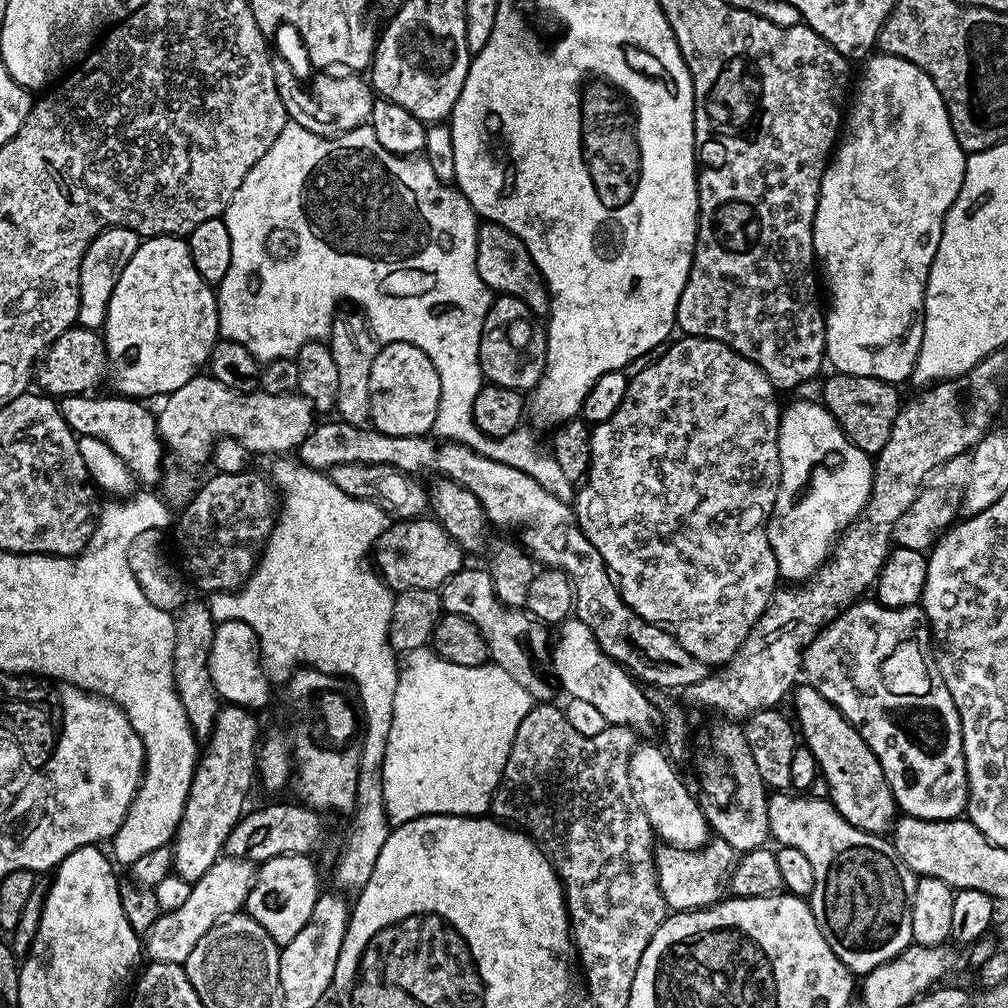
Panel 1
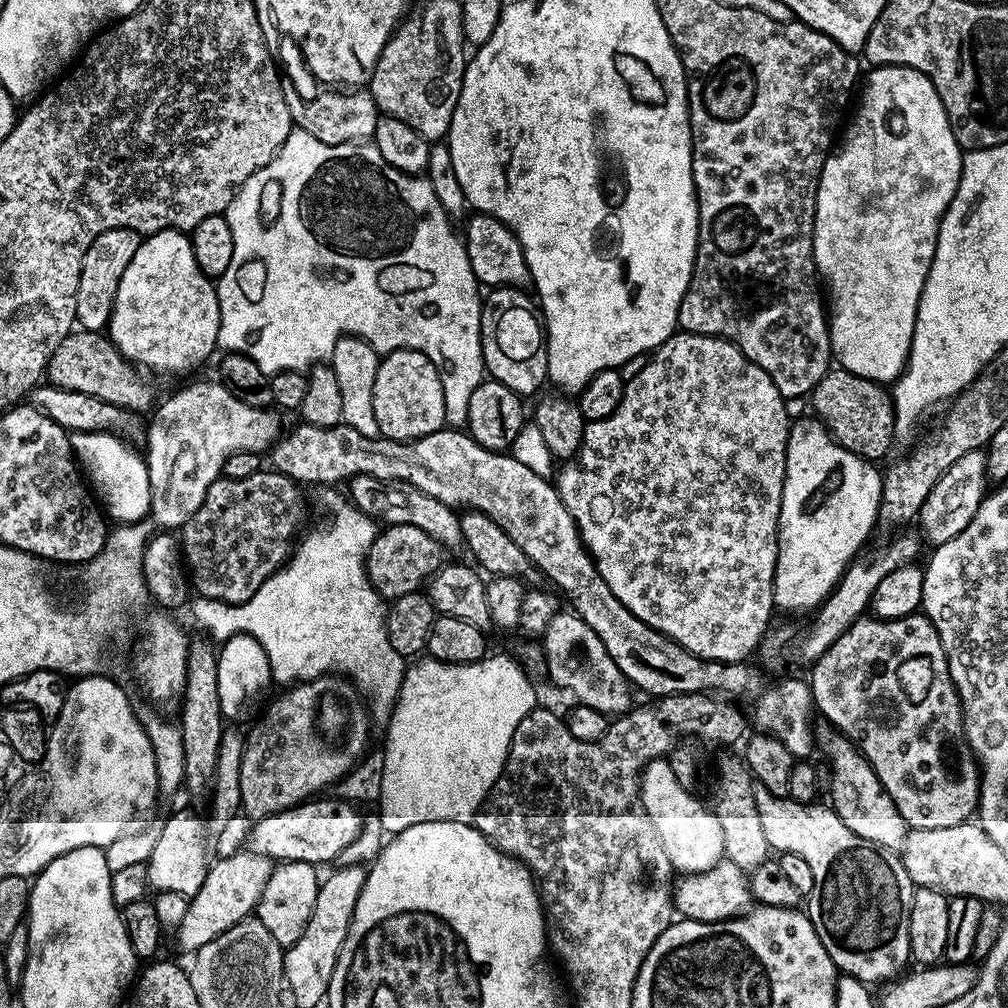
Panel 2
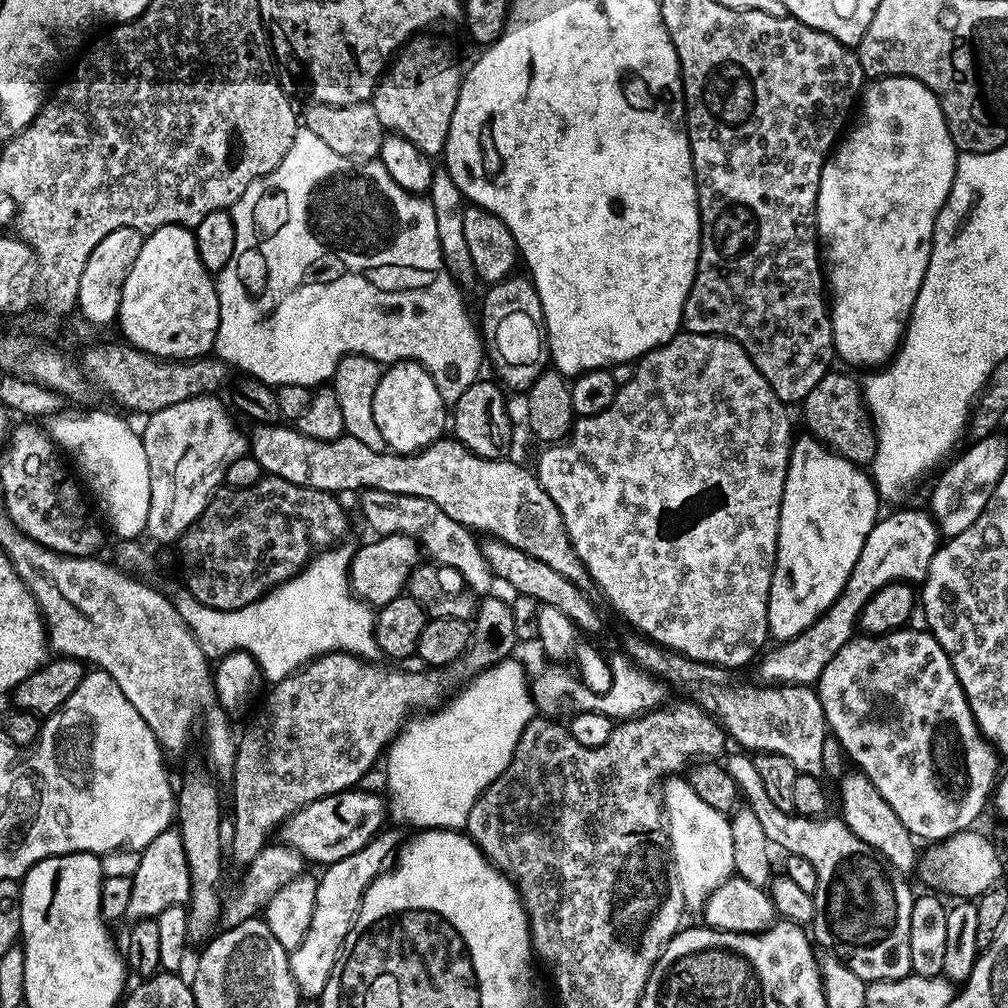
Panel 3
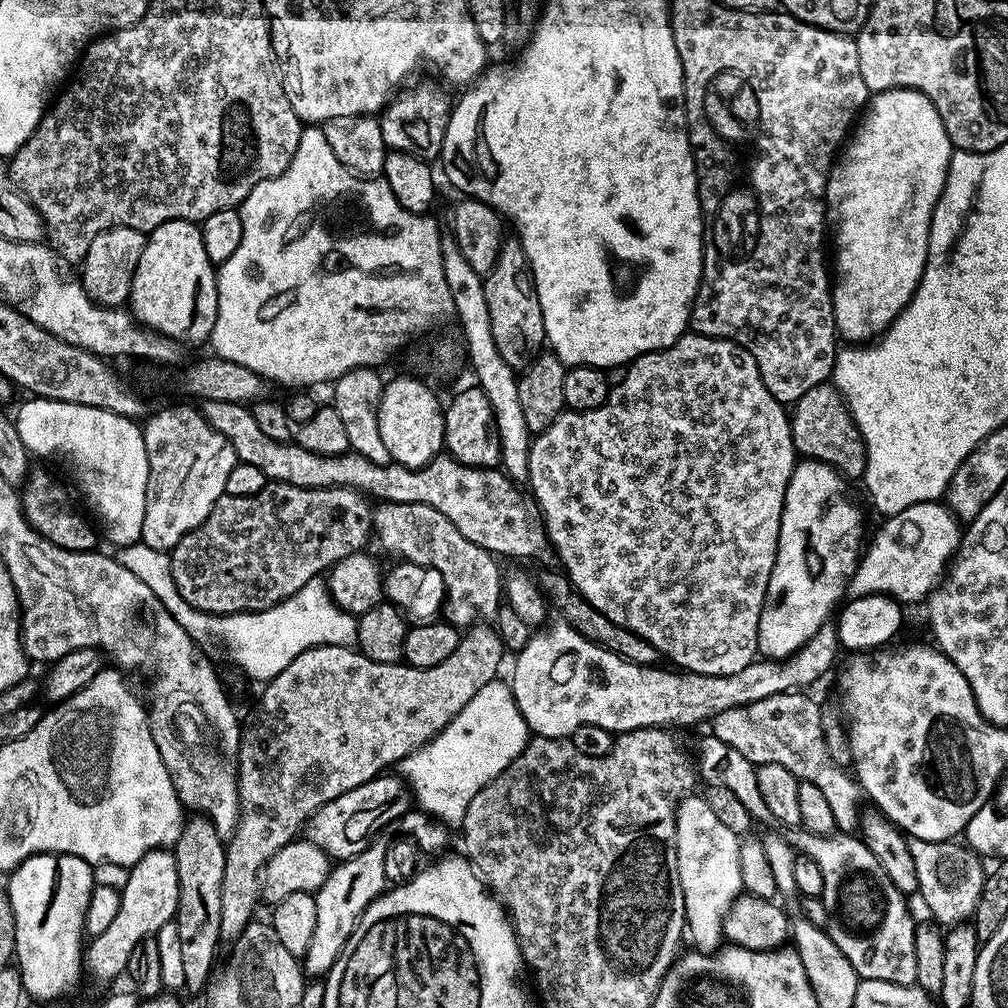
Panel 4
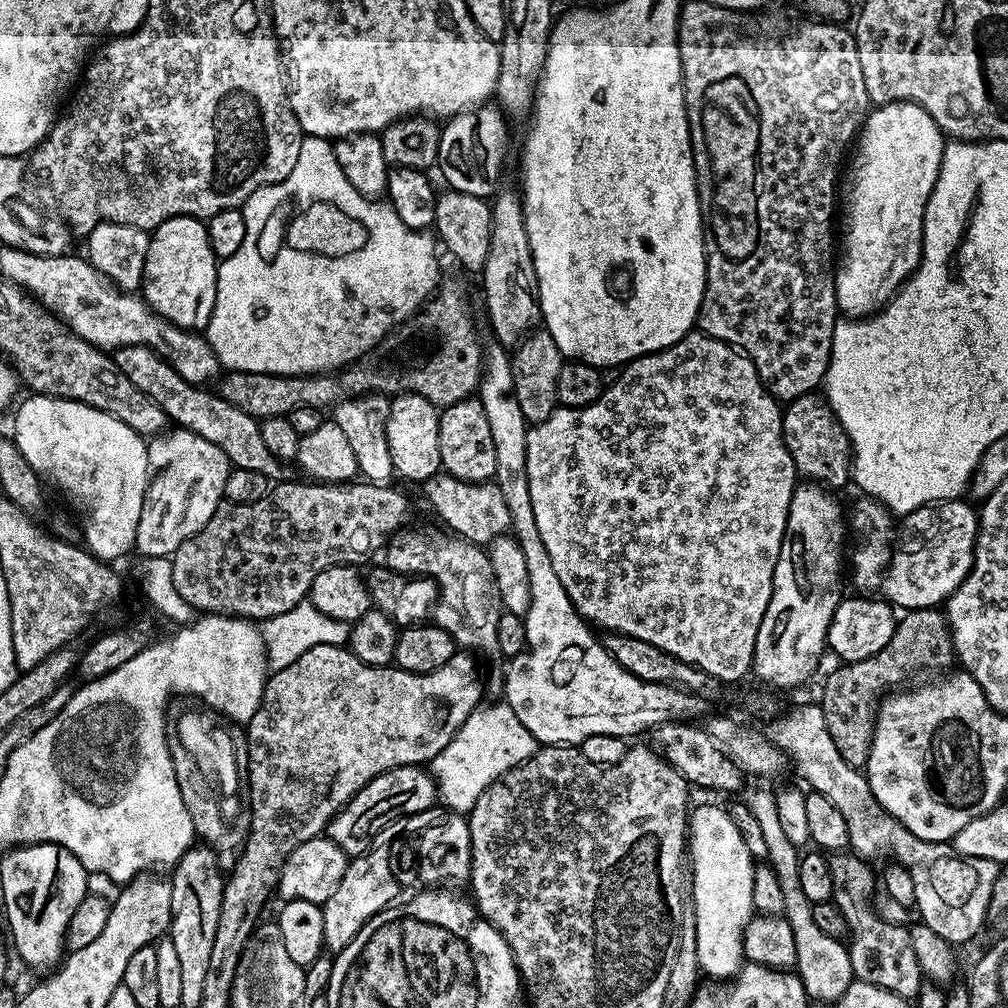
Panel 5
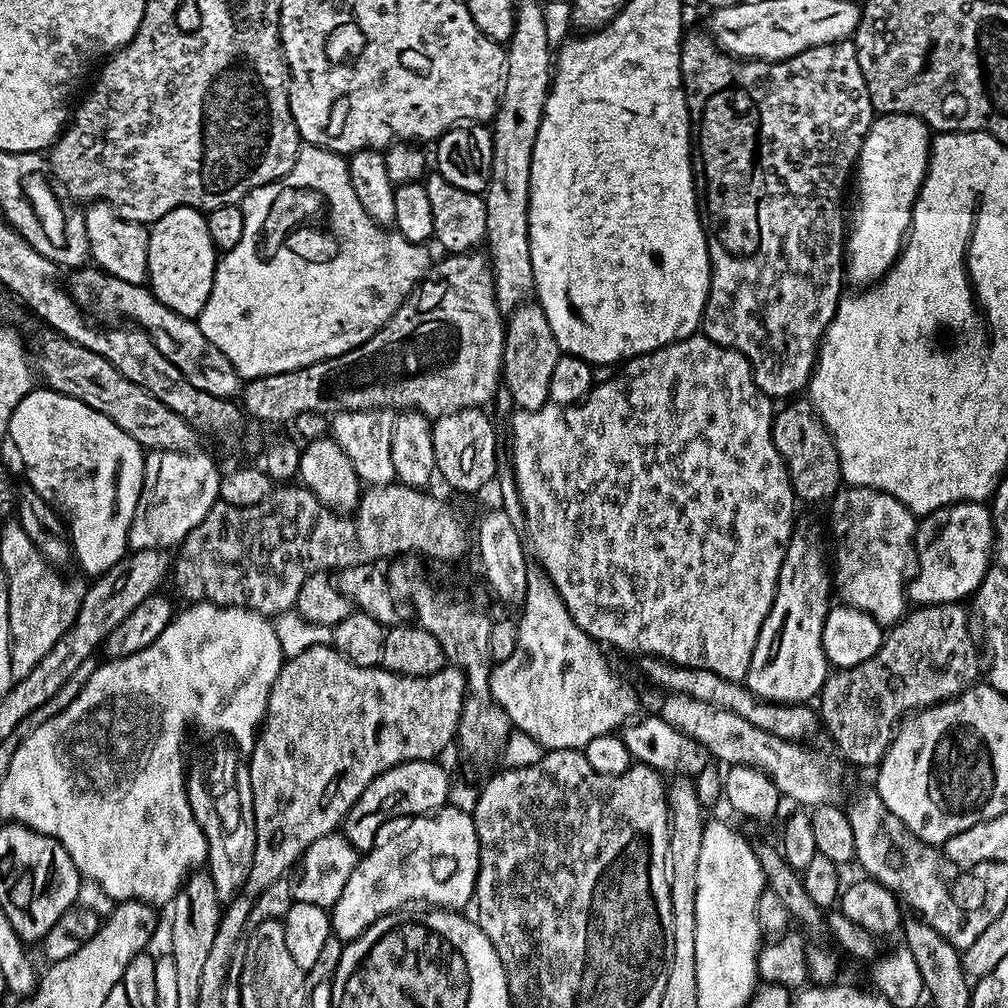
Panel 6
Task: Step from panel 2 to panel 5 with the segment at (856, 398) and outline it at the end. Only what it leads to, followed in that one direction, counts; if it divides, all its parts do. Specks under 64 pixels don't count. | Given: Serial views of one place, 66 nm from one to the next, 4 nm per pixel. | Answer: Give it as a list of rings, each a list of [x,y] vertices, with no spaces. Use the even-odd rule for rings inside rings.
[[[809,394],[787,401],[782,415],[784,441],[797,473],[805,481],[815,482],[829,490],[849,487],[852,478],[852,444],[823,395]]]

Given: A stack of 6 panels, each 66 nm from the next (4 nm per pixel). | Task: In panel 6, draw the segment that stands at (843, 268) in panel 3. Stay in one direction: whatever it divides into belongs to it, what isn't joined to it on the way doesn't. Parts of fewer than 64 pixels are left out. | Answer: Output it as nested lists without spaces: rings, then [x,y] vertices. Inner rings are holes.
[[[880,114],[873,119],[870,130],[866,134],[866,138],[862,142],[862,150],[860,157],[856,159],[856,167],[854,169],[854,188],[856,184],[856,205],[850,208],[850,227],[846,232],[846,276],[849,281],[852,280],[856,284],[864,284],[860,286],[872,286],[884,279],[884,275],[891,270],[896,259],[900,256],[901,251],[907,241],[909,231],[912,227],[912,211],[914,210],[914,202],[920,193],[920,187],[924,181],[925,174],[928,173],[928,154],[930,151],[930,129],[924,121],[919,120],[917,116],[907,116],[906,114]]]

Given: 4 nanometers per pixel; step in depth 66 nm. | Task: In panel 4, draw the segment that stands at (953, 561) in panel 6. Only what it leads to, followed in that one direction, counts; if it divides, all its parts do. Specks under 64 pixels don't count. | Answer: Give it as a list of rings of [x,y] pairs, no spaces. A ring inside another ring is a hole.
[[[927,500],[906,506],[898,514],[887,517],[884,525],[867,541],[856,565],[856,573],[848,582],[847,595],[893,596],[895,600],[927,601],[951,565],[962,539],[962,524],[947,503]]]

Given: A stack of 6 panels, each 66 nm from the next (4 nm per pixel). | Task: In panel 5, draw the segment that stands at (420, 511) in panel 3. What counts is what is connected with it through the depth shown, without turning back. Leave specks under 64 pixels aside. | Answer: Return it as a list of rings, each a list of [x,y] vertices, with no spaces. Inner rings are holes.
[[[401,527],[389,539],[382,552],[383,563],[396,572],[419,574],[435,580],[438,599],[430,613],[431,619],[442,630],[446,630],[450,634],[450,638],[454,638],[454,642],[461,649],[475,650],[477,653],[493,651],[498,642],[498,618],[502,611],[502,605],[500,591],[494,582],[494,570],[490,566],[487,551],[481,545],[472,544],[461,536],[449,534],[443,527],[440,527],[441,529],[408,527]]]

